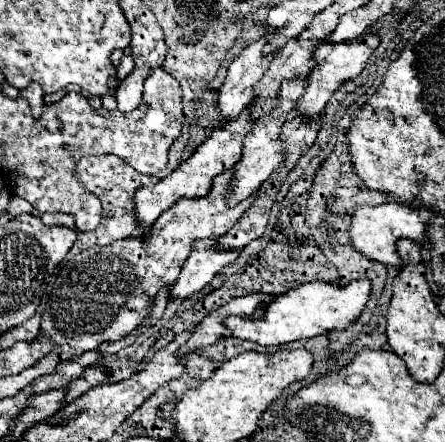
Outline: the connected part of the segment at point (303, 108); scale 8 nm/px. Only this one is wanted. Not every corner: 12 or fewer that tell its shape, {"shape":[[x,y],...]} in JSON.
{"shape":[[363,34],[321,44],[295,104],[301,118],[317,116],[341,82],[361,74],[379,46]]}

